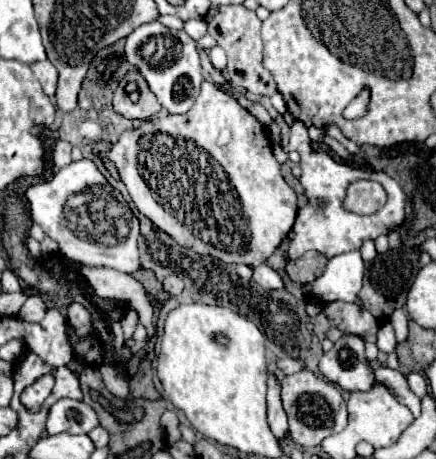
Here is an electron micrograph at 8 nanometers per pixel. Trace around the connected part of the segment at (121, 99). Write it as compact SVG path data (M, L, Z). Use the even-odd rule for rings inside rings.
M131 70L123 80L121 84L117 86L115 94L113 94L113 108L125 116L125 118L137 118L137 120L147 120L149 116L157 114L161 110L161 104L157 100L157 96L149 90L145 78L137 72L137 70ZM129 82L135 82L139 86L139 96L137 98L131 98L127 92L125 92L125 84Z

